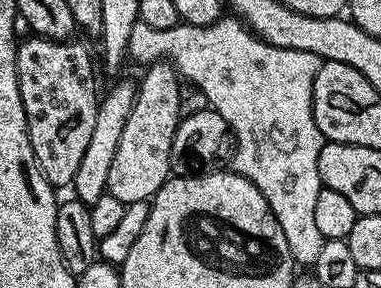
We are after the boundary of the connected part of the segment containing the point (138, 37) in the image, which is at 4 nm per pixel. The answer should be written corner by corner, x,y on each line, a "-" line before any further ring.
222,17
206,27
178,25
171,29
151,29
151,25
143,25
138,21
131,29
131,37
127,41
127,55
130,60
134,59
135,62
141,63
140,65
152,65
166,59
172,63
182,80
195,84
207,95
209,107
218,111
229,122
229,129
235,140
235,150
231,156
232,166
238,175
247,177
247,181
251,181
255,185
255,189
259,189
259,193
263,193
263,197
267,197
267,205
271,205
271,213
275,213
275,221
279,221
279,229
283,229
283,237
287,237
287,245
293,254
294,264
312,265
315,257
319,257
319,252
322,251
326,241
323,233
319,233
315,222
315,201
319,197
322,188
321,178
319,177
319,153
321,152
323,136
319,125
315,125
315,117
313,116
313,86
323,62
320,57
315,53
303,53
299,49
279,49
275,45
264,43
236,17

